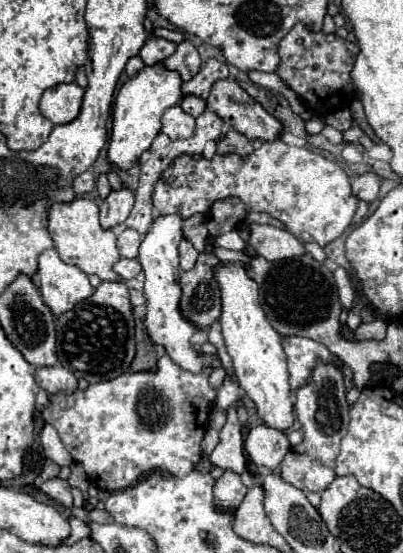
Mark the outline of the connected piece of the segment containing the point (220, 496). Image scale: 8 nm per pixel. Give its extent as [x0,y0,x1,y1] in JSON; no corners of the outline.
[214,472,248,512]

